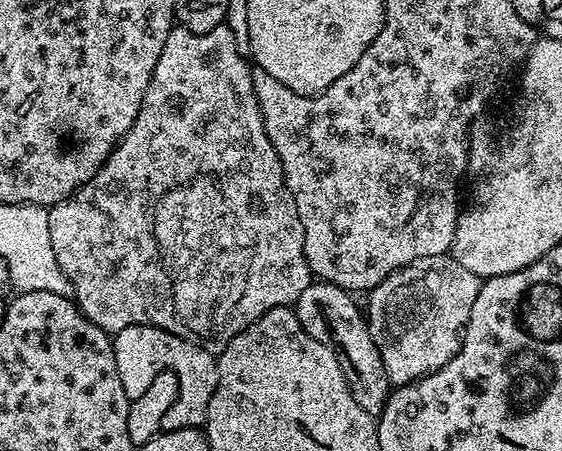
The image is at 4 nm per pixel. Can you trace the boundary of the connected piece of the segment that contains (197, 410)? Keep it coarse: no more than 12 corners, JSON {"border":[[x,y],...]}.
{"border":[[150,325],[111,341],[128,400],[157,373],[180,397],[161,431],[203,428],[218,385],[213,352]]}

